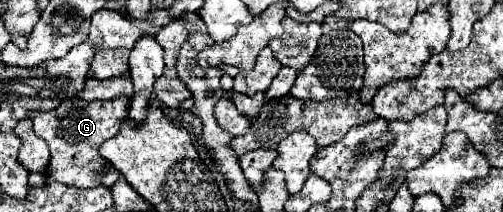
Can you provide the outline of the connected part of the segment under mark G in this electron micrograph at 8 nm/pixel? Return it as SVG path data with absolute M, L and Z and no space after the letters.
M80 98L64 100L58 108L48 112L28 112L26 118L32 120L32 130L38 138L46 140L50 146L52 163L47 173L64 184L74 184L82 188L98 188L110 168L110 164L100 156L98 148L102 142L118 134L122 120L128 116L128 98L86 102Z

